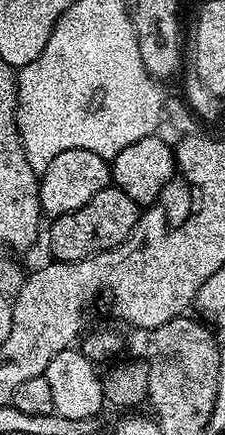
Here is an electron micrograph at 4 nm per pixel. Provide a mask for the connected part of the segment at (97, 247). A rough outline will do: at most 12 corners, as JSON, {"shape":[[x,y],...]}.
{"shape":[[121,188],[47,225],[51,259],[79,262],[126,242],[142,208]]}

